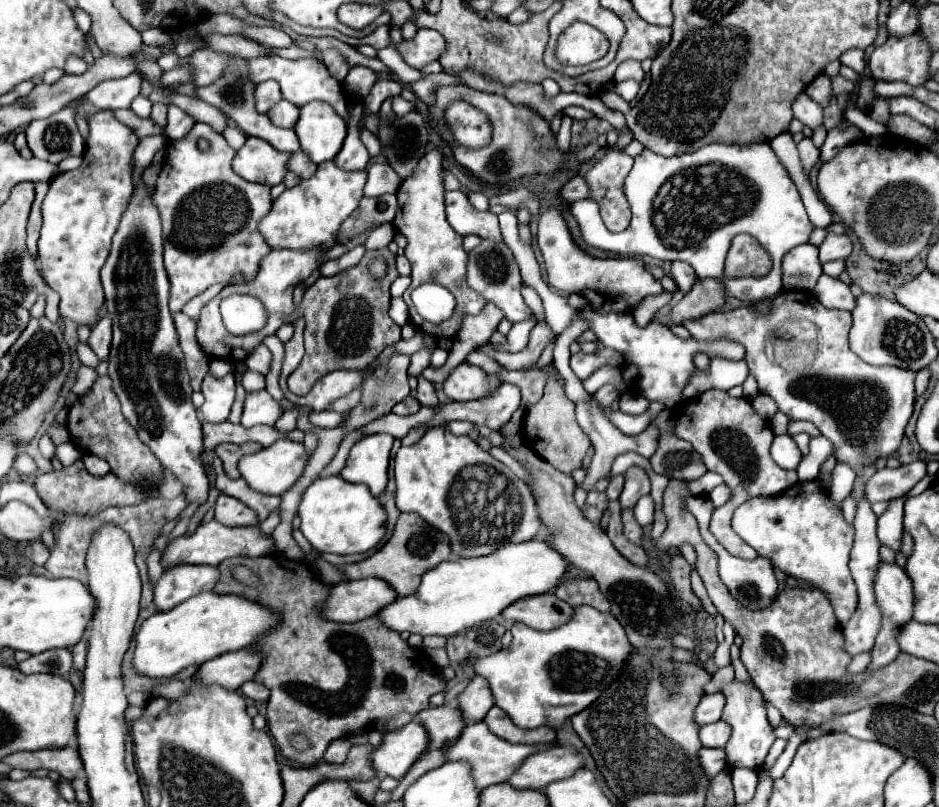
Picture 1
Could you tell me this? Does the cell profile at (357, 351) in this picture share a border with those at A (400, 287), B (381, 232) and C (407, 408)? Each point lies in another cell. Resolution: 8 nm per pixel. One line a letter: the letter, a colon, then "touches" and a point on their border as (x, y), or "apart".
A: touches (390, 287)
B: touches (376, 249)
C: apart

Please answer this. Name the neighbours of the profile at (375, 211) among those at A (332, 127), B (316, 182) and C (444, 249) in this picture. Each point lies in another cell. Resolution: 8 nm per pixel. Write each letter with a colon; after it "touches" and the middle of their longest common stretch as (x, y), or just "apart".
A: apart
B: touches (347, 218)
C: touches (396, 207)

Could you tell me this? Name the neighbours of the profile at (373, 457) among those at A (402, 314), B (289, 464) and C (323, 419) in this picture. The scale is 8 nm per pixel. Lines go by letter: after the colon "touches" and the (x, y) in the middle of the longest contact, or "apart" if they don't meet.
A: apart
B: apart
C: apart

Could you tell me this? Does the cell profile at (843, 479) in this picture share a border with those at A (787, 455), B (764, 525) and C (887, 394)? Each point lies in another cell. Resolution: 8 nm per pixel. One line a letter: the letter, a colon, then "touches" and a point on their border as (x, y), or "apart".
A: apart
B: touches (832, 499)
C: touches (849, 467)

